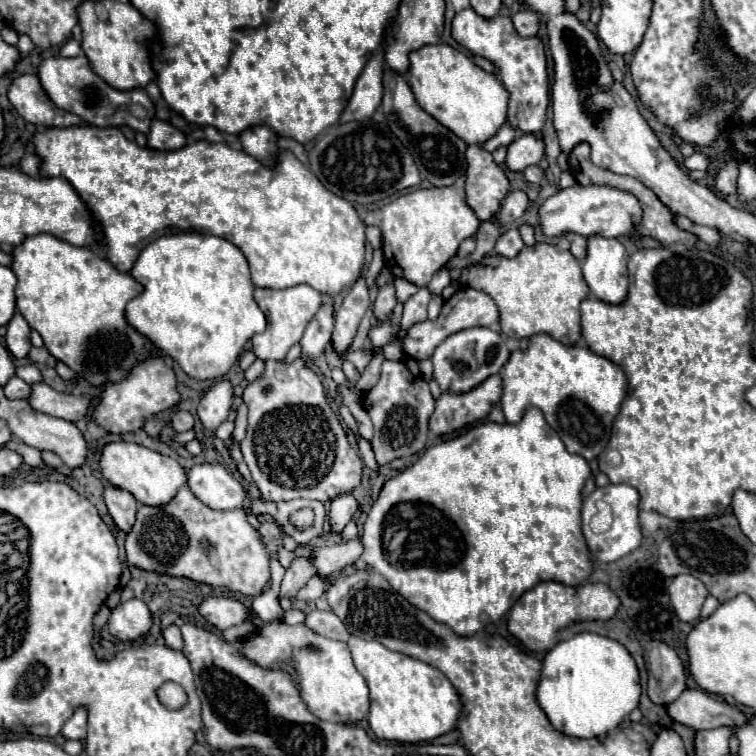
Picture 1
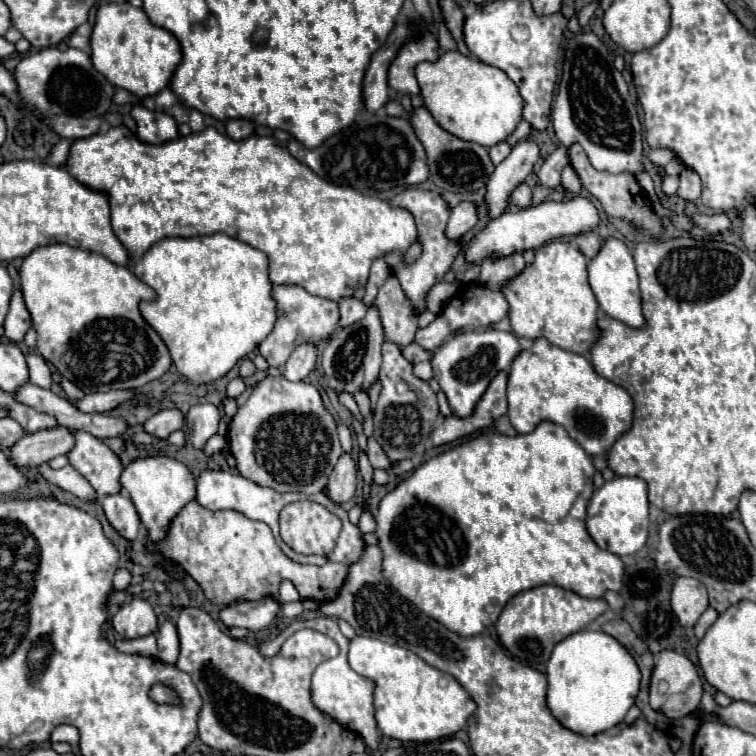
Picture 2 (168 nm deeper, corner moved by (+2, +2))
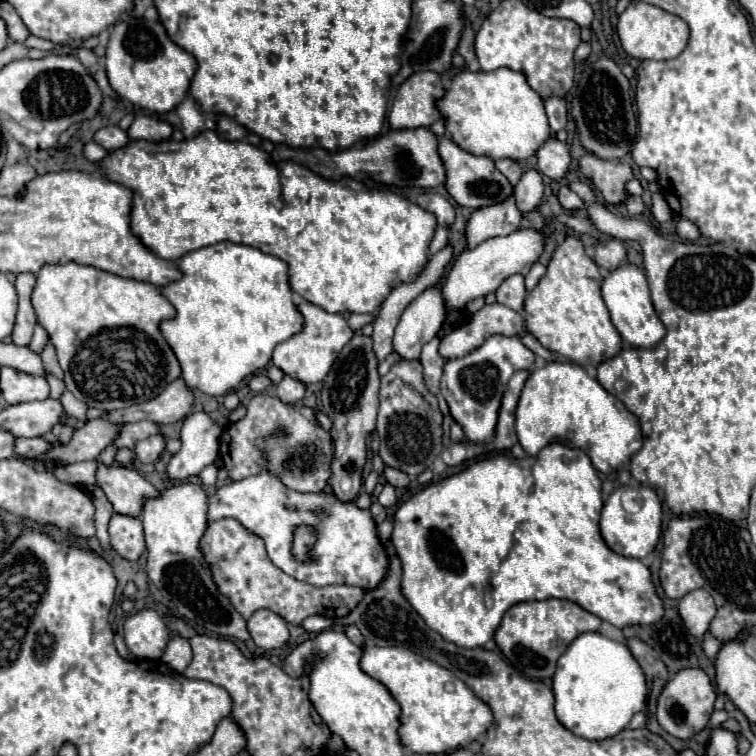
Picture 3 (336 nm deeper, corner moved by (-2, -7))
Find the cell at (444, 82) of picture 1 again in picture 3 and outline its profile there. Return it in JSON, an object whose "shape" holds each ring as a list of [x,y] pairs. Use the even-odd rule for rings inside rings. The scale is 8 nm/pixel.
{"shape":[[[498,68],[494,72],[462,70],[452,80],[446,96],[438,100],[438,110],[446,120],[446,130],[462,150],[476,156],[490,156],[492,160],[526,160],[552,134],[544,100],[530,88],[522,72],[510,68]]]}

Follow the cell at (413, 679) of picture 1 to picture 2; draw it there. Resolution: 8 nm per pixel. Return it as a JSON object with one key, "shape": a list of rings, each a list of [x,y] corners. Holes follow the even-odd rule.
{"shape":[[[354,637],[348,651],[350,667],[374,681],[376,725],[382,735],[398,741],[434,741],[464,729],[476,709],[472,697],[448,673],[424,663],[412,651],[370,637]]]}

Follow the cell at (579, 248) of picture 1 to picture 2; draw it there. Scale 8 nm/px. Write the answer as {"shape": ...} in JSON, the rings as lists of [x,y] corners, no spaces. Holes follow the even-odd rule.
{"shape":[[[592,231],[592,233],[582,233],[582,235],[576,237],[576,245],[578,245],[580,253],[582,253],[586,259],[592,259],[592,257],[600,251],[600,243],[602,243],[602,239],[600,239],[600,235],[598,235],[596,231]]]}

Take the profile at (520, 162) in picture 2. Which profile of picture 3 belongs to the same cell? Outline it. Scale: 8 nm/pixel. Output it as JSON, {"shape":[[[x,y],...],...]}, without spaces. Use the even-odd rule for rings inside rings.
{"shape":[[[514,196],[502,204],[478,208],[472,212],[466,224],[468,248],[476,248],[480,242],[496,236],[508,236],[520,226],[522,214],[514,204]]]}

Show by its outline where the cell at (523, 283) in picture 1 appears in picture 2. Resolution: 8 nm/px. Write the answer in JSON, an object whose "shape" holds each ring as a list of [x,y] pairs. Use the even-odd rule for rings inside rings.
{"shape":[[[552,241],[538,247],[534,263],[526,265],[500,291],[510,305],[508,319],[516,337],[544,337],[552,345],[584,355],[598,339],[598,301],[588,285],[588,259],[566,241]]]}

